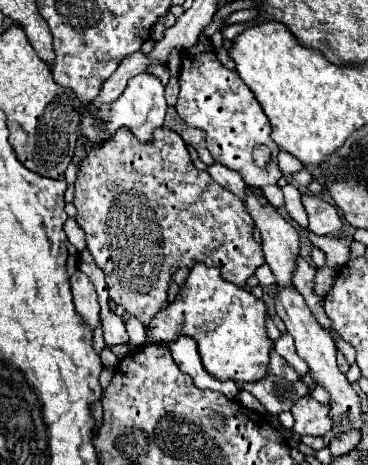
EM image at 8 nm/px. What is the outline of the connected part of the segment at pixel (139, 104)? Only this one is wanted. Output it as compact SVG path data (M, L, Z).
M141 72L141 74L133 76L127 82L125 92L113 104L103 104L99 108L99 112L95 116L95 122L93 122L93 116L83 114L85 118L83 118L81 132L85 132L85 138L89 138L89 146L93 146L93 144L97 144L101 140L107 140L121 126L127 126L139 140L149 140L153 130L163 124L165 112L167 112L167 102L165 102L165 86L163 86L163 82L151 72Z

